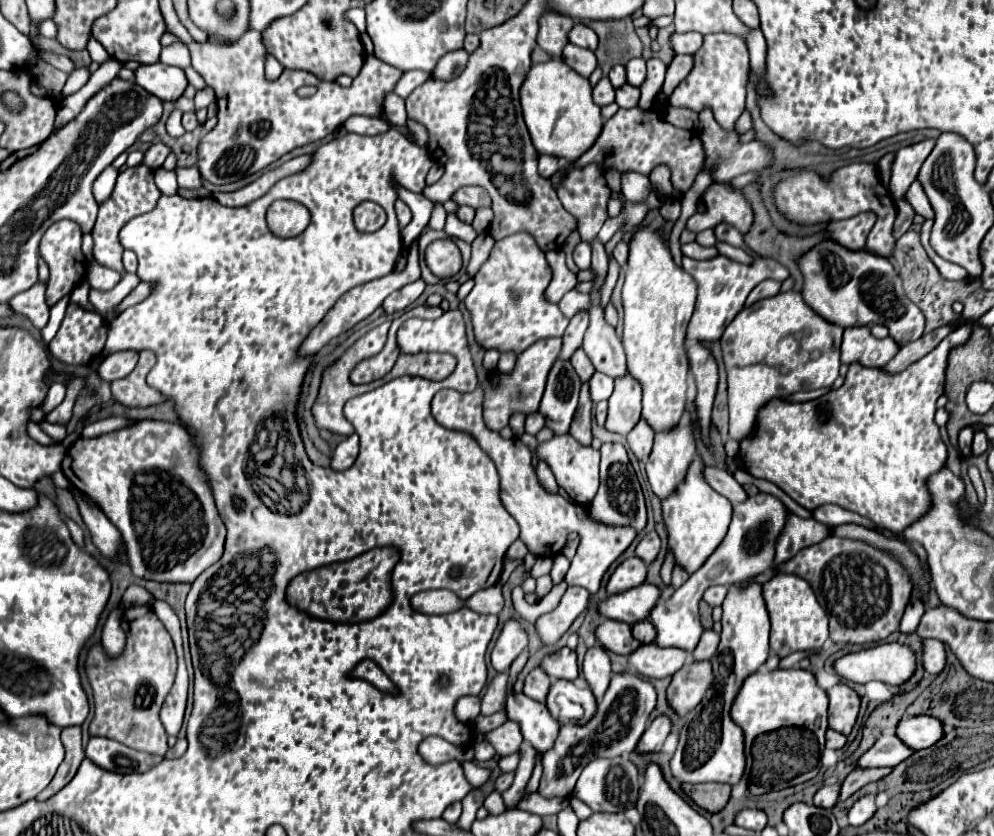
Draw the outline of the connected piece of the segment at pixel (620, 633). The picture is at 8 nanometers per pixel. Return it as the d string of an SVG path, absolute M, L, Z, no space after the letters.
M604 620L596 630L594 636L598 640L598 644L614 654L622 654L622 656L630 656L636 648L640 648L640 642L632 638L630 634L630 626L624 622L616 622L616 620Z

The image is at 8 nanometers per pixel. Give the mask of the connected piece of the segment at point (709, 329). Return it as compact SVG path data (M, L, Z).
M718 254L710 260L682 258L682 268L698 282L698 300L696 300L696 308L694 308L694 314L688 324L688 332L686 332L688 340L698 340L698 342L720 340L724 328L744 308L744 302L754 286L758 286L760 282L764 282L768 278L780 280L780 282L790 278L790 272L786 266L782 266L778 260L764 258L764 256L754 258L752 264L734 262L722 254Z

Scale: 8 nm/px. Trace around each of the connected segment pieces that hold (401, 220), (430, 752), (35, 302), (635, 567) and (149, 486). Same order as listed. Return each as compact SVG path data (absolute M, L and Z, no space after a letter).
M396 202L396 216L398 216L398 224L400 228L406 228L408 222L412 220L412 212L404 202Z
M428 736L420 742L418 746L420 756L430 762L430 764L444 764L452 758L456 758L460 763L474 759L474 749L472 746L468 748L460 748L448 744L444 738L436 738L436 736Z
M36 282L32 288L24 290L24 292L17 294L11 301L11 307L19 314L26 316L32 323L32 325L38 330L42 330L47 322L47 316L50 316L50 308L46 304L46 282Z
M626 558L610 576L608 584L606 584L606 592L608 594L616 594L616 592L624 592L624 588L634 588L636 584L642 584L646 580L646 564L638 558Z
M142 420L120 432L110 432L108 436L76 440L62 462L62 472L68 476L70 484L94 498L106 518L120 530L128 552L128 564L138 578L156 582L194 582L196 576L218 562L224 552L226 526L214 504L208 476L200 466L196 444L192 442L192 436L182 424Z

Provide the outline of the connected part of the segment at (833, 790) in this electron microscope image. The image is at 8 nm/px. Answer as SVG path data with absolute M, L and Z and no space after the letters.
M832 784L832 786L824 786L816 792L814 796L814 804L820 808L832 808L838 802L838 794L840 794L840 786Z

